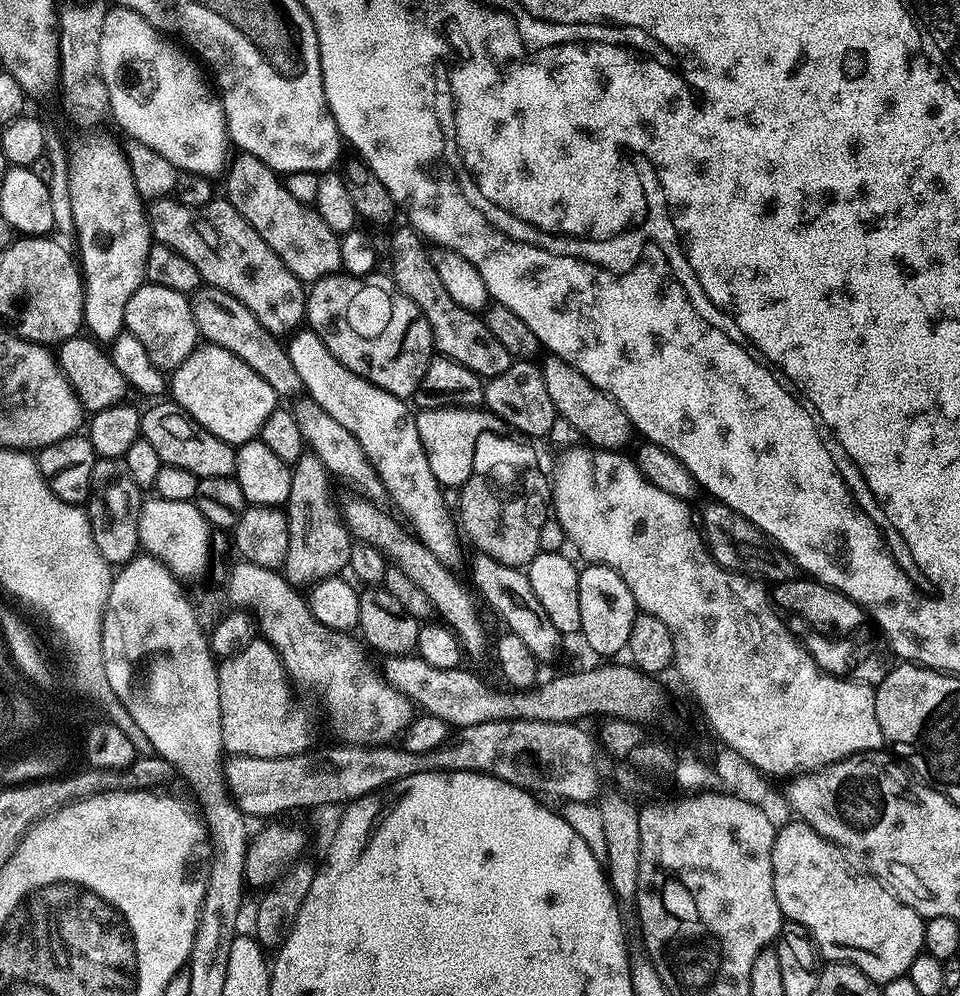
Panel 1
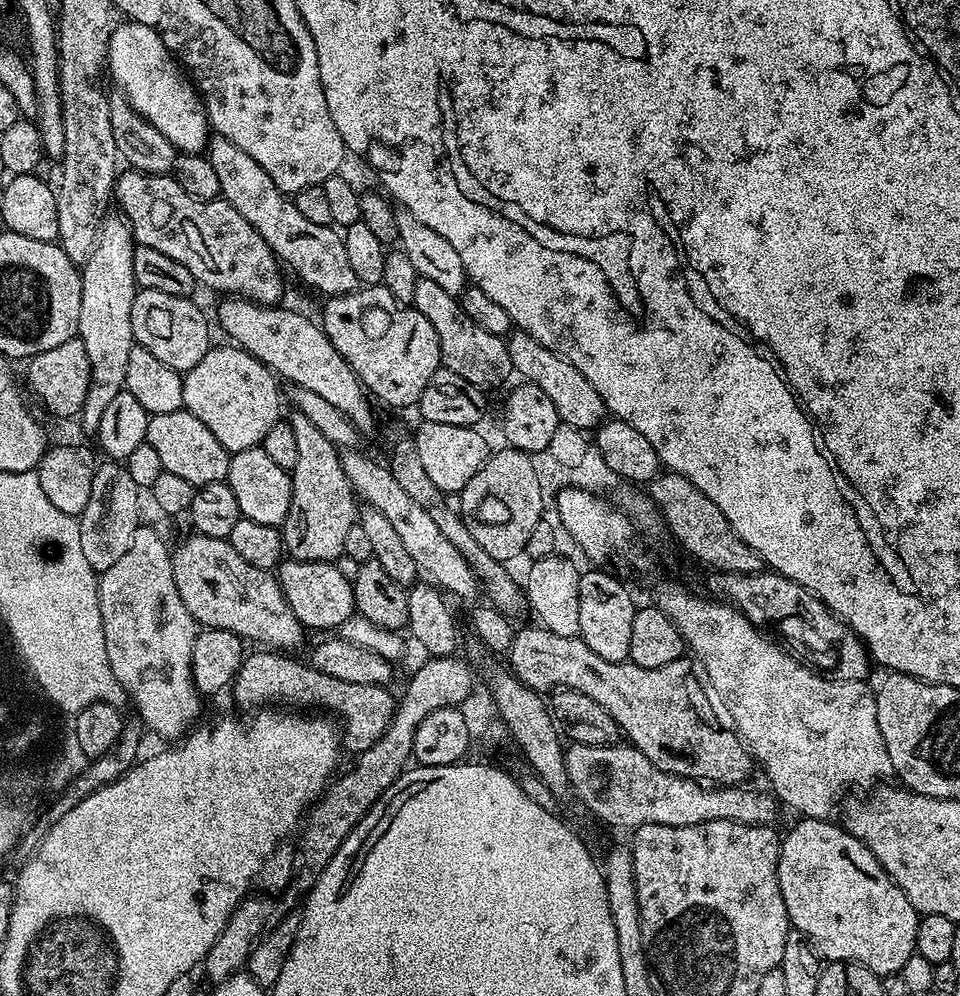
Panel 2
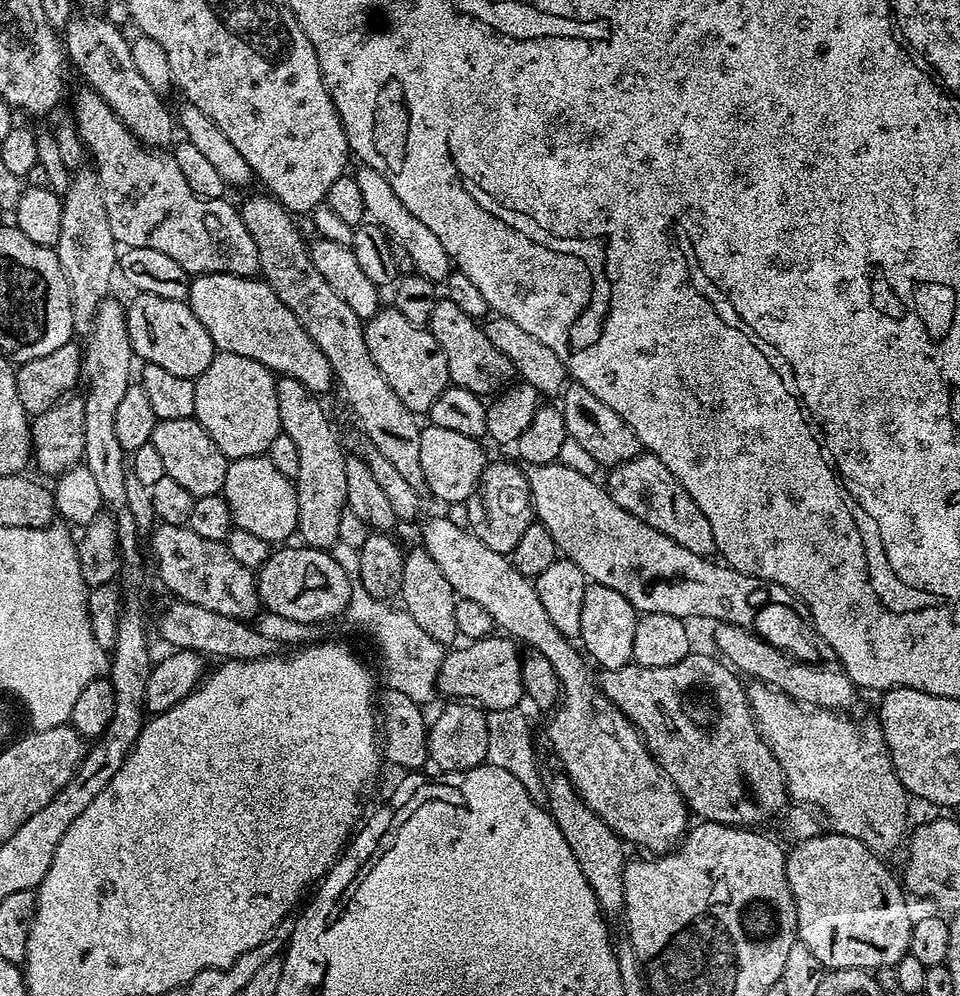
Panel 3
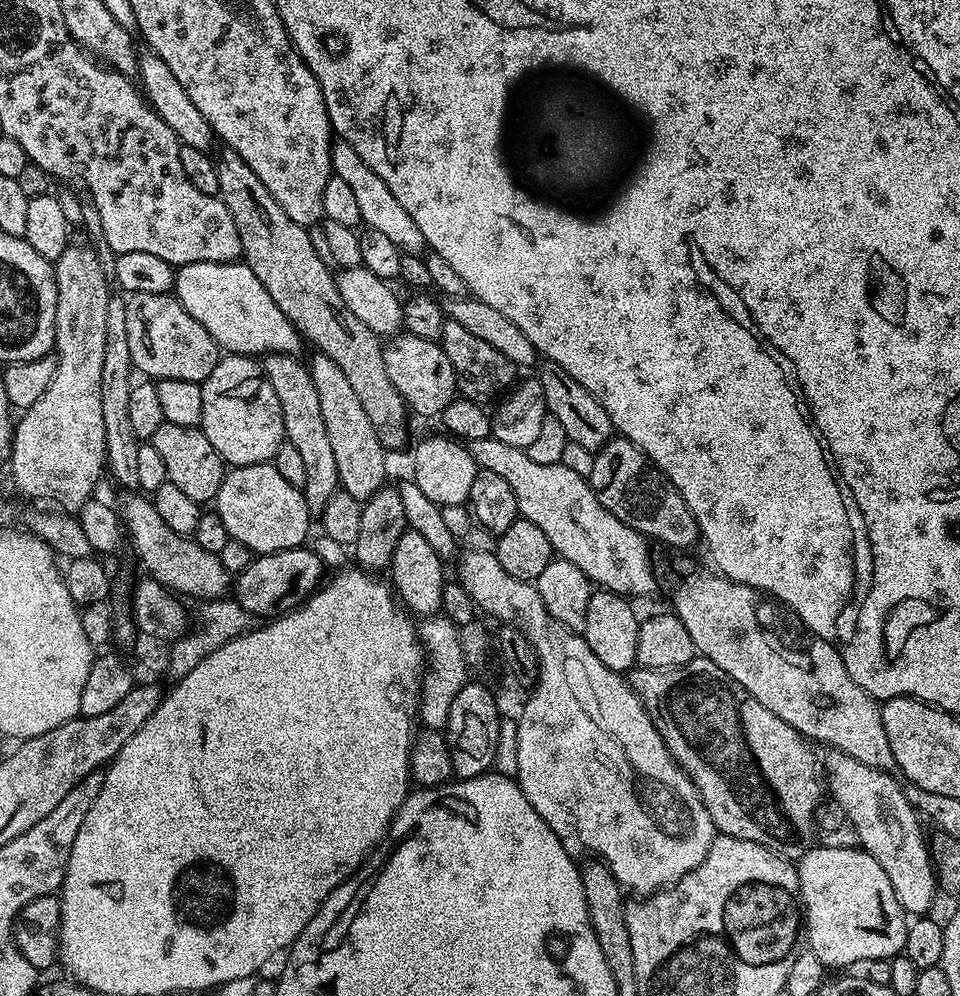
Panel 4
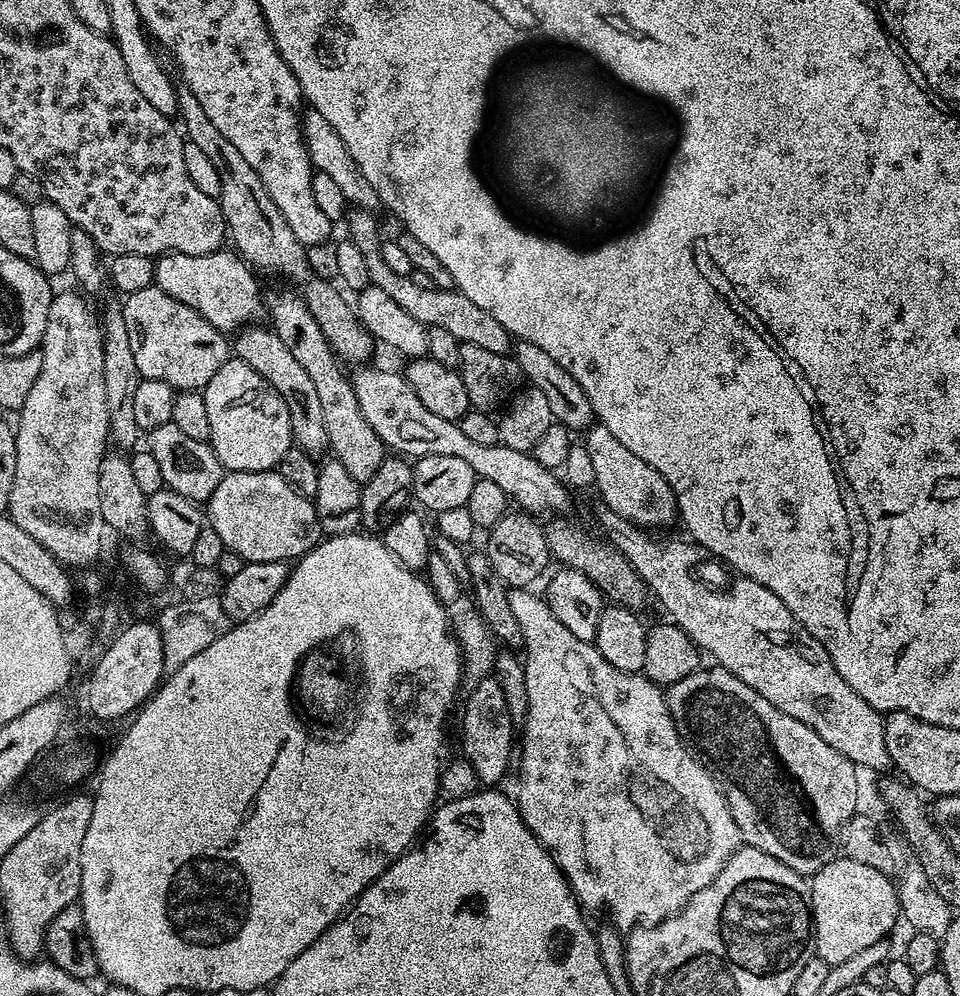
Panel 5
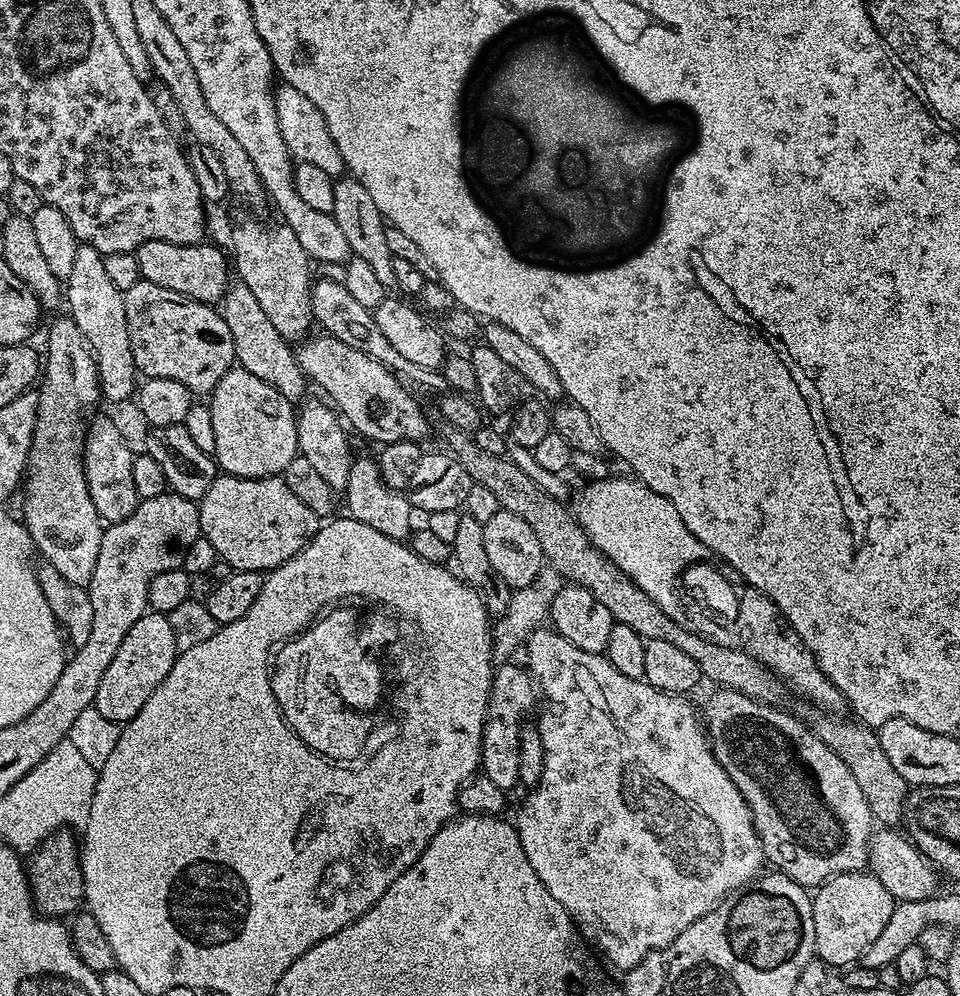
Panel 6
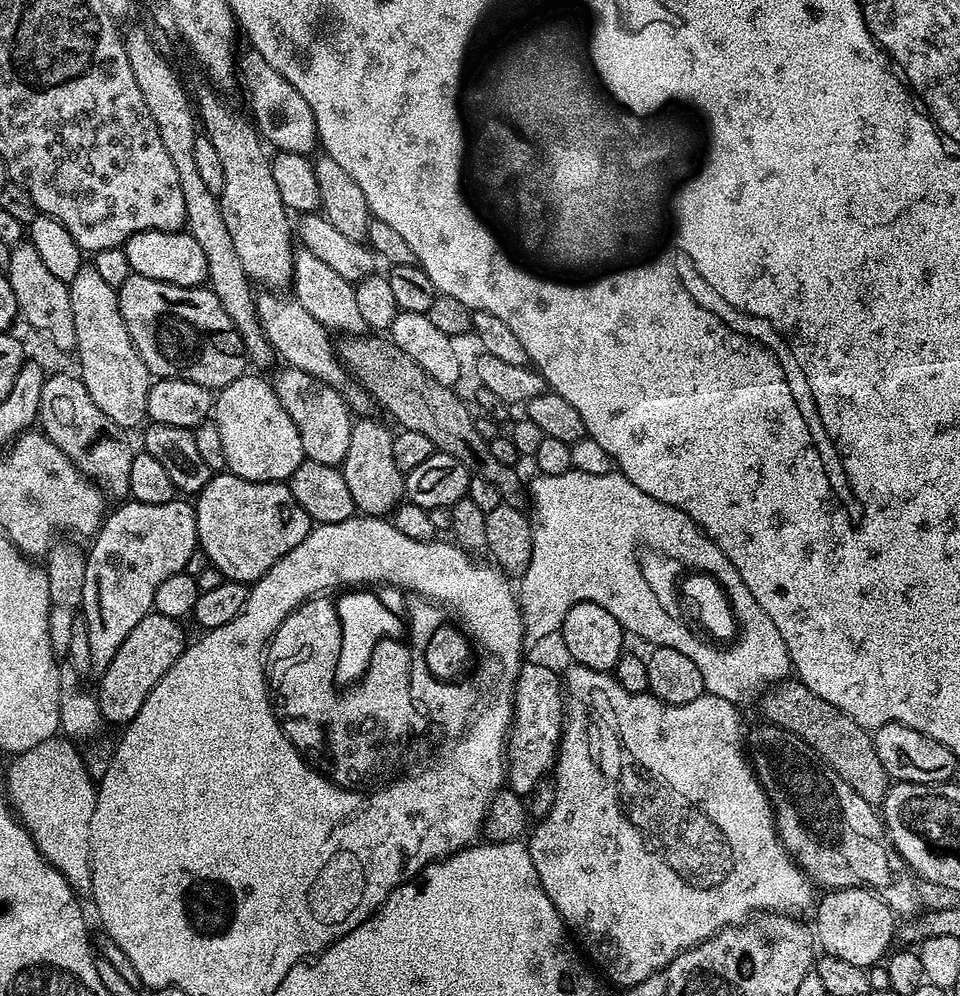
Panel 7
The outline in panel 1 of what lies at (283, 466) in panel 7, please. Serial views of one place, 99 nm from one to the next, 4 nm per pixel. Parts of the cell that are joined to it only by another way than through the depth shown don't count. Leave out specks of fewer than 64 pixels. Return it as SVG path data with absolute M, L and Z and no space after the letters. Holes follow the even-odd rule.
M201 343L179 364L170 376L170 396L210 434L233 446L255 440L262 422L278 406L278 397L262 375L255 373L242 358L212 343Z

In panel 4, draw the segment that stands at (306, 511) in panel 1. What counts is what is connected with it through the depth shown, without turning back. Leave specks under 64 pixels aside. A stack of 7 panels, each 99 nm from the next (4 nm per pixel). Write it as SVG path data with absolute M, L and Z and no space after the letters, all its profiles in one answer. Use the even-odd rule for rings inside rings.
M269 352L263 357L264 377L274 386L278 394L278 406L282 406L284 439L302 453L306 470L306 486L303 488L304 500L309 513L319 514L324 511L326 502L340 488L338 466L334 463L334 450L330 438L326 435L326 422L322 422L322 406L318 402L318 386L310 378L307 363L299 355L291 356L281 352Z

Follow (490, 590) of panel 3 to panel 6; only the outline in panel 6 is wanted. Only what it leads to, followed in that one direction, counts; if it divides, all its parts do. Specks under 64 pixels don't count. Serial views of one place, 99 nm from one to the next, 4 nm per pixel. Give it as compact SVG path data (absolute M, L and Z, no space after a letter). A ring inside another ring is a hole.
M541 626L533 630L526 640L526 652L527 648L526 667L538 685L539 695L548 699L552 712L544 712L538 717L544 751L544 776L527 793L529 796L524 809L514 817L516 832L520 835L522 850L526 850L526 858L530 858L530 866L534 866L534 874L538 874L542 886L546 886L546 890L550 890L550 894L554 894L554 898L562 902L585 941L605 961L608 959L614 967L620 968L621 973L629 972L650 953L670 946L670 942L674 942L674 938L678 938L678 934L682 934L686 926L698 922L698 918L702 918L711 908L731 897L737 890L743 889L749 882L755 881L761 875L760 867L765 867L766 864L764 851L754 830L752 815L738 786L730 782L730 774L726 774L718 758L714 758L701 717L684 701L687 699L683 695L658 690L645 679L626 678L626 674L614 670L607 655L578 650L574 642L566 642L566 638L562 638L562 634L558 634L551 626Z

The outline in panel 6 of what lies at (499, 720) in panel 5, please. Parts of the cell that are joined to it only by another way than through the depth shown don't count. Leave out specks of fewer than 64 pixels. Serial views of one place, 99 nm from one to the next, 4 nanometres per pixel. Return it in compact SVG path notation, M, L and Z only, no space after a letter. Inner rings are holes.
M504 662L495 669L492 675L492 689L488 699L488 713L482 734L482 754L480 768L482 775L490 778L494 786L511 793L512 787L520 784L519 780L519 734L520 727L526 721L532 703L538 700L538 688L527 667L516 665L516 662Z

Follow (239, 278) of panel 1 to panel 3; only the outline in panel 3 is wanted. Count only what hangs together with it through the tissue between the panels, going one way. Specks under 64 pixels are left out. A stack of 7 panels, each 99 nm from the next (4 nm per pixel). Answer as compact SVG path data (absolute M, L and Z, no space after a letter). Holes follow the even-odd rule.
M83 90L76 96L76 128L84 139L86 147L92 151L96 159L94 171L100 179L102 199L106 201L106 218L110 222L110 234L114 234L117 245L124 248L149 248L174 258L182 270L193 277L206 274L229 272L235 276L256 276L260 270L258 246L246 230L246 222L242 222L237 205L228 204L227 199L203 200L186 186L186 178L182 178L182 170L173 158L171 151L153 150L133 134L122 121L116 119L114 110L96 92Z

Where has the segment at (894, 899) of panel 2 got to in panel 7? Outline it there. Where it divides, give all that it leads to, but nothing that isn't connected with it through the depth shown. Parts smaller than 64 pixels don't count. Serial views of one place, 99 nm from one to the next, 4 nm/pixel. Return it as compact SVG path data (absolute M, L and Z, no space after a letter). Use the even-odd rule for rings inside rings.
M838 888L825 891L823 895L814 908L814 936L819 947L821 944L827 955L854 962L854 966L869 969L881 963L893 947L892 936L894 940L898 932L898 920L890 910L888 900L871 888Z

